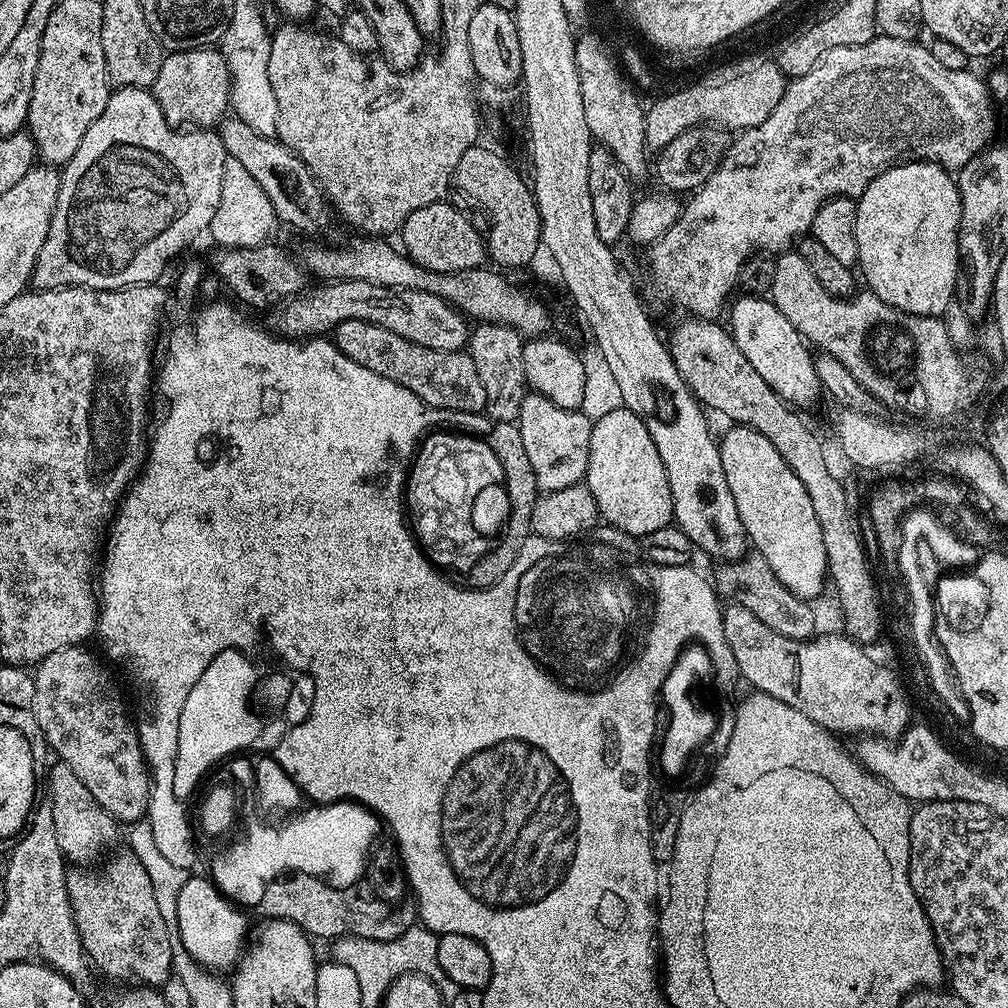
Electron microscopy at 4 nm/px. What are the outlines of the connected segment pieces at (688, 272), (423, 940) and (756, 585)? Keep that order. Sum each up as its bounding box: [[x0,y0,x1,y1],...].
[[647,34,996,320],[331,926,440,988],[714,551,817,640]]

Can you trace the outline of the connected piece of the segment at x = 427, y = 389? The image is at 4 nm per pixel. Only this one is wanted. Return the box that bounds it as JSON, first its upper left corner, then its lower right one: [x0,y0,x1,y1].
[334,320,488,412]

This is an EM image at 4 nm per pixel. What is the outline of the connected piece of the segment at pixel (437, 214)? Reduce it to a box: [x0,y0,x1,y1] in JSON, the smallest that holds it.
[400,202,486,272]

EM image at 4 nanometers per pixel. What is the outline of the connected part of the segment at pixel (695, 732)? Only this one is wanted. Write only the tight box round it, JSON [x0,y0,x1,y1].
[656,642,716,776]

